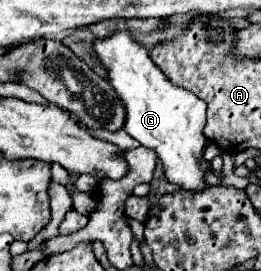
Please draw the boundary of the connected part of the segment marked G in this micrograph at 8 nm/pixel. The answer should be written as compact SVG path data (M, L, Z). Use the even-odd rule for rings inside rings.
M115 32L105 40L95 40L95 52L103 66L109 70L109 82L125 104L125 132L133 136L141 146L157 154L167 182L177 184L179 190L195 192L209 188L205 180L209 162L203 158L203 150L209 144L209 140L203 136L207 104L195 98L189 90L173 86L167 76L153 64L149 52L139 46L129 32Z

